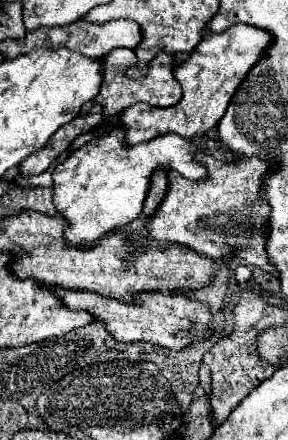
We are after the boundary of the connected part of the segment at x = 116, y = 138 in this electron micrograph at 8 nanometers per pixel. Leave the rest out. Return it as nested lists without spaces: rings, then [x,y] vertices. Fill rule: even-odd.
[[[114,128],[102,138],[74,150],[70,158],[54,170],[54,206],[68,220],[66,242],[74,246],[90,244],[102,234],[130,224],[142,214],[142,202],[156,170],[176,170],[188,180],[208,178],[208,170],[196,160],[196,152],[206,146],[206,138],[182,138],[178,134],[162,134],[140,144],[126,144],[126,130]]]

